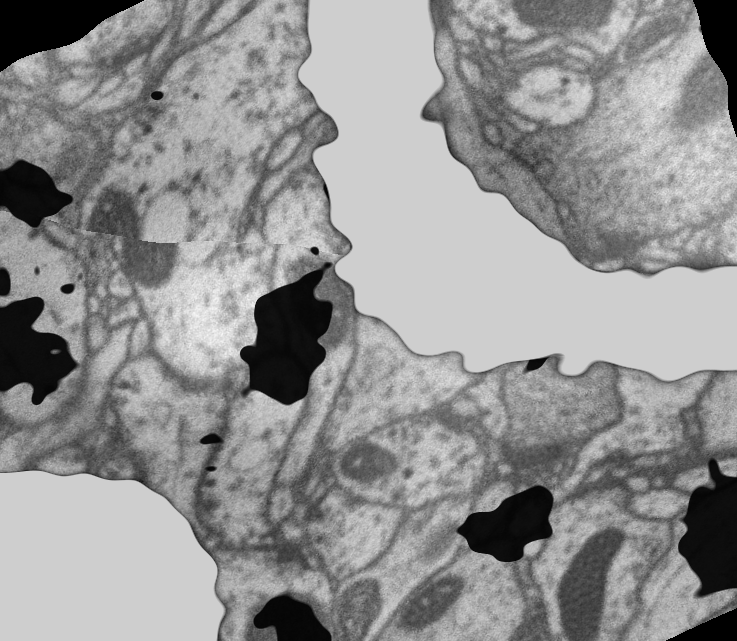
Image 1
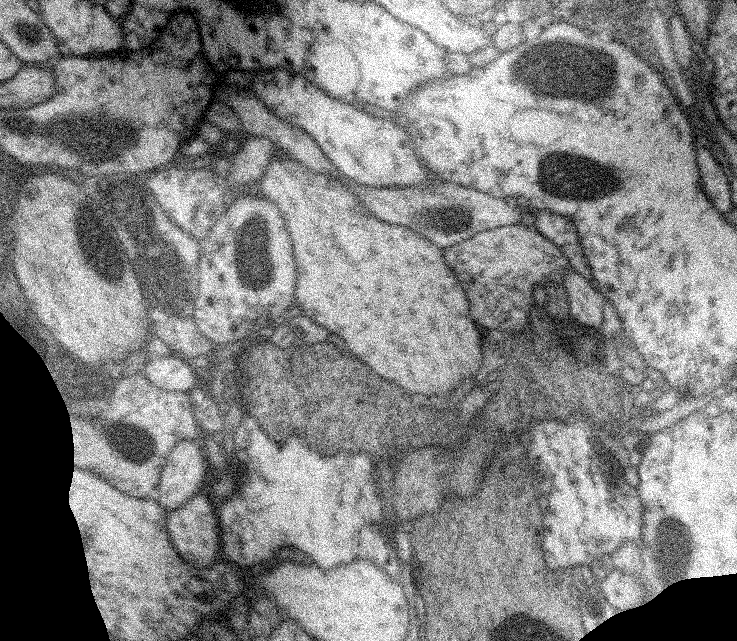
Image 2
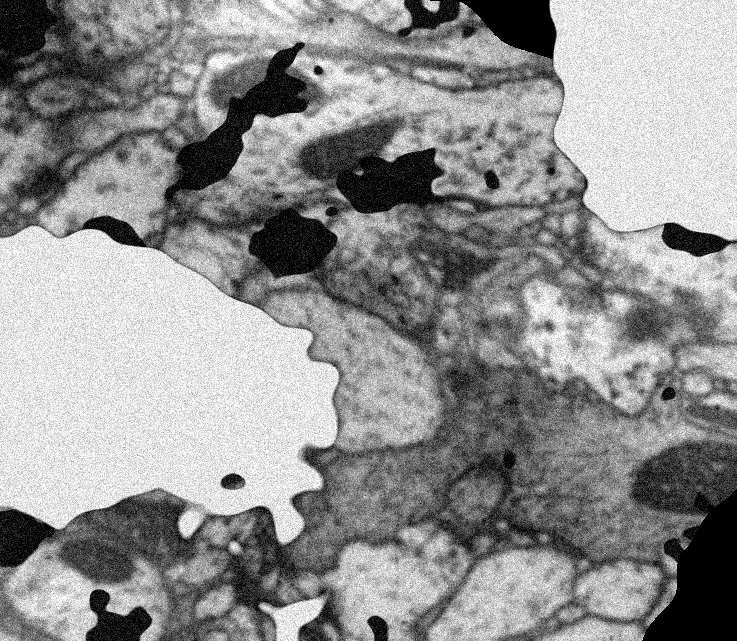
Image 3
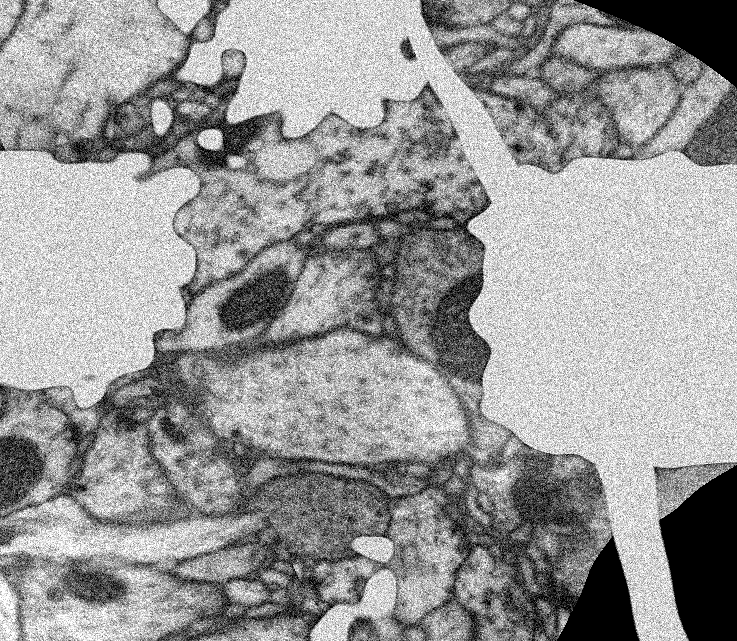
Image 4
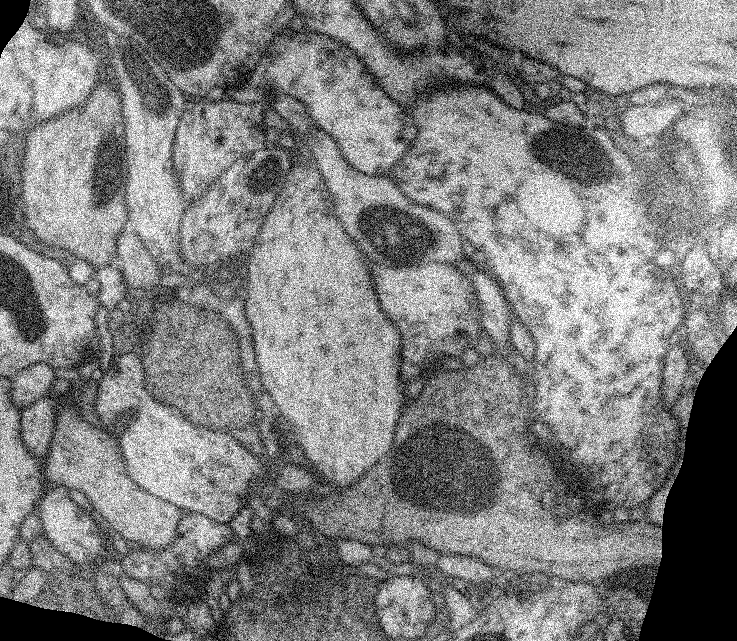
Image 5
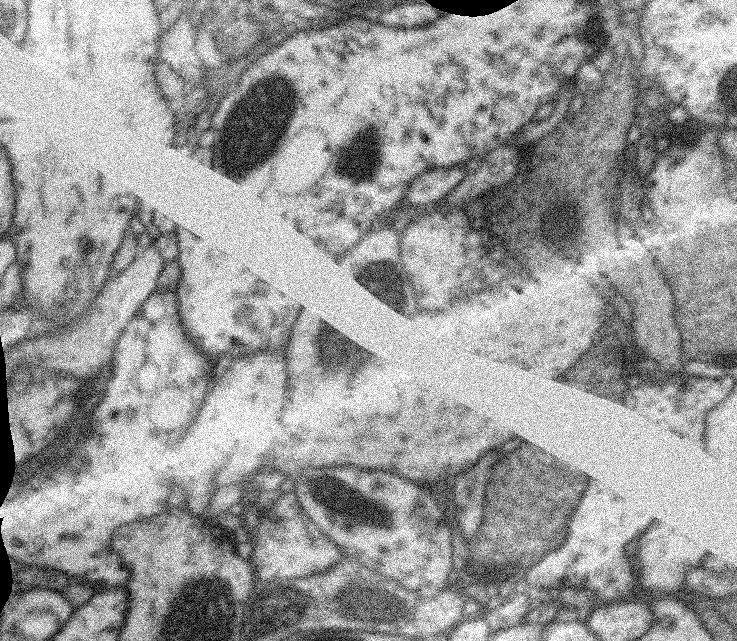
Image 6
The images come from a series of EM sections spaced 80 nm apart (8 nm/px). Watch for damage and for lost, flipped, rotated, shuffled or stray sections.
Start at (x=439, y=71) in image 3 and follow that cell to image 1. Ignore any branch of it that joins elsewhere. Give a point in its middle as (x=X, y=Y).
(x=229, y=9)

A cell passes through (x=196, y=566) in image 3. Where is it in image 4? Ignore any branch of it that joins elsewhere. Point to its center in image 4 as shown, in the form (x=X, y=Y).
(x=233, y=563)

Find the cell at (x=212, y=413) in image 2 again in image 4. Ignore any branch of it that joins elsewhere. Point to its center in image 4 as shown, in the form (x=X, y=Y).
(x=418, y=561)

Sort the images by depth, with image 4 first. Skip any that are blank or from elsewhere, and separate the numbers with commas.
4, 5, 1, 6, 2, 3

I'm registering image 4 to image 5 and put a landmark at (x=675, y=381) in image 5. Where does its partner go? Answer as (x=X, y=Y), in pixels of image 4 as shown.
(x=515, y=81)

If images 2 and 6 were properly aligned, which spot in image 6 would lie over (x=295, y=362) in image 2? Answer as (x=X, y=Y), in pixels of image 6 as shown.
(x=500, y=507)

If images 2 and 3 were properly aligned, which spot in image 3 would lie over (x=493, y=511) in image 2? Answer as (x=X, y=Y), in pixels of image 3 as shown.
(x=560, y=433)

